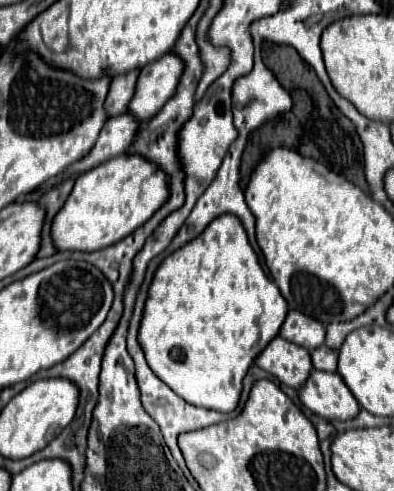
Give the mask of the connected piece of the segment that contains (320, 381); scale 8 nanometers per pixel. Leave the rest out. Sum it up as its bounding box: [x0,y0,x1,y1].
[299,369,359,419]

